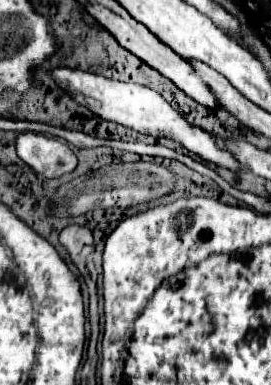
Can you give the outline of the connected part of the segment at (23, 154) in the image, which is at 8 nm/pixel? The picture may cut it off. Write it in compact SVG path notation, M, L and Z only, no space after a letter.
M33 132L19 134L17 154L25 164L29 164L45 178L59 178L77 168L77 156L69 148L69 144L53 136Z

